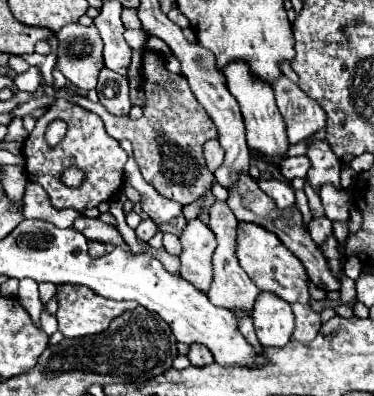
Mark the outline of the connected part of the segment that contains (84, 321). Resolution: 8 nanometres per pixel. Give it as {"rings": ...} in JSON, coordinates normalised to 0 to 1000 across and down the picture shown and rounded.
{"rings":[[[171,717],[155,722],[155,788],[150,788],[150,808],[155,808],[155,833],[171,843],[171,854],[214,854],[214,848],[235,848],[235,843],[262,843],[273,833],[289,828],[289,818],[321,798],[337,783],[364,778],[358,763],[310,763],[310,758],[289,758],[262,747],[251,732],[214,722],[214,717]]]}

